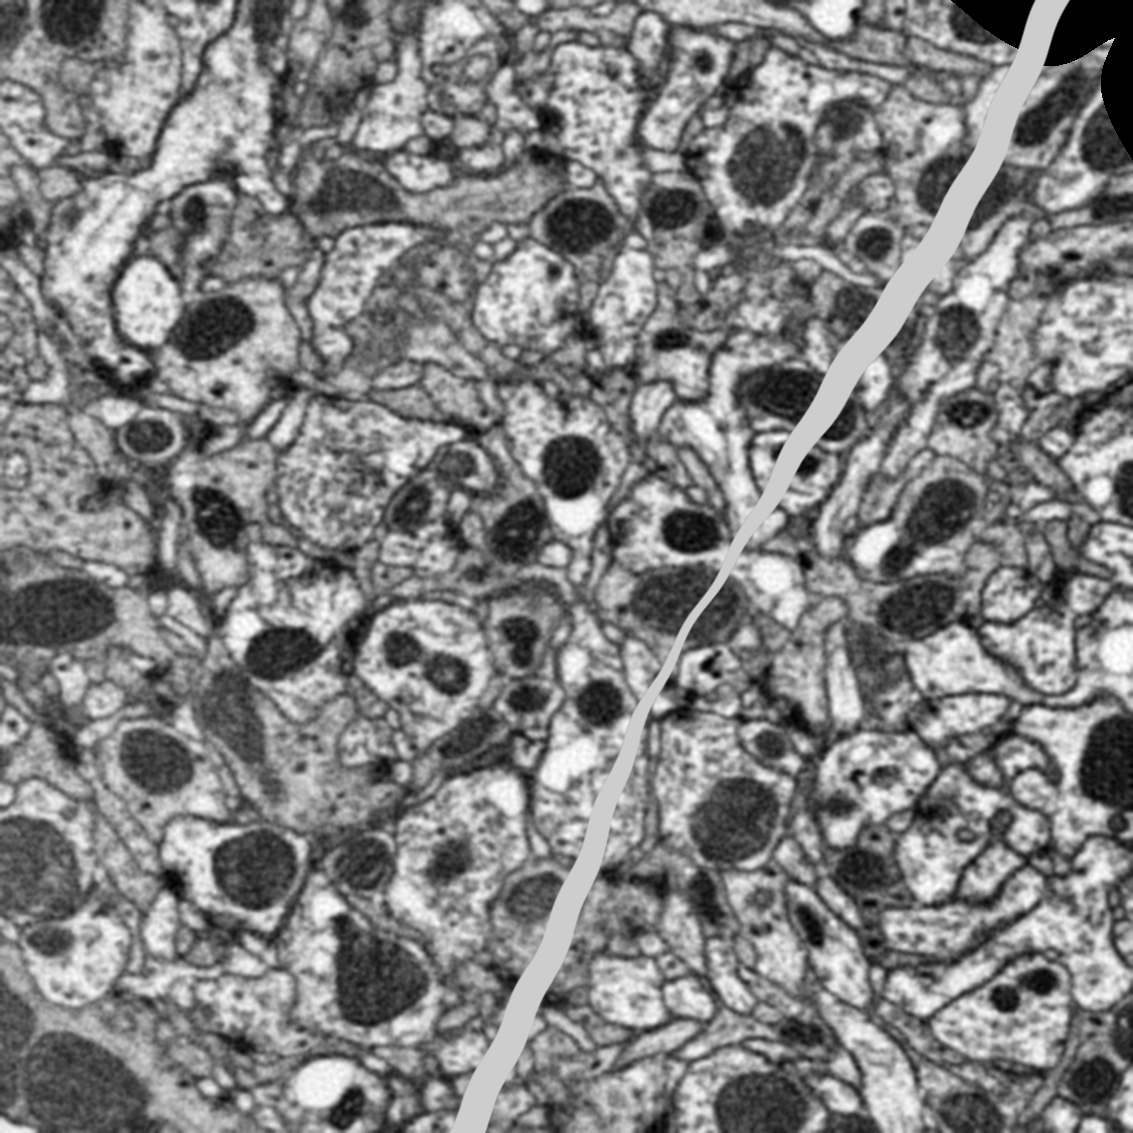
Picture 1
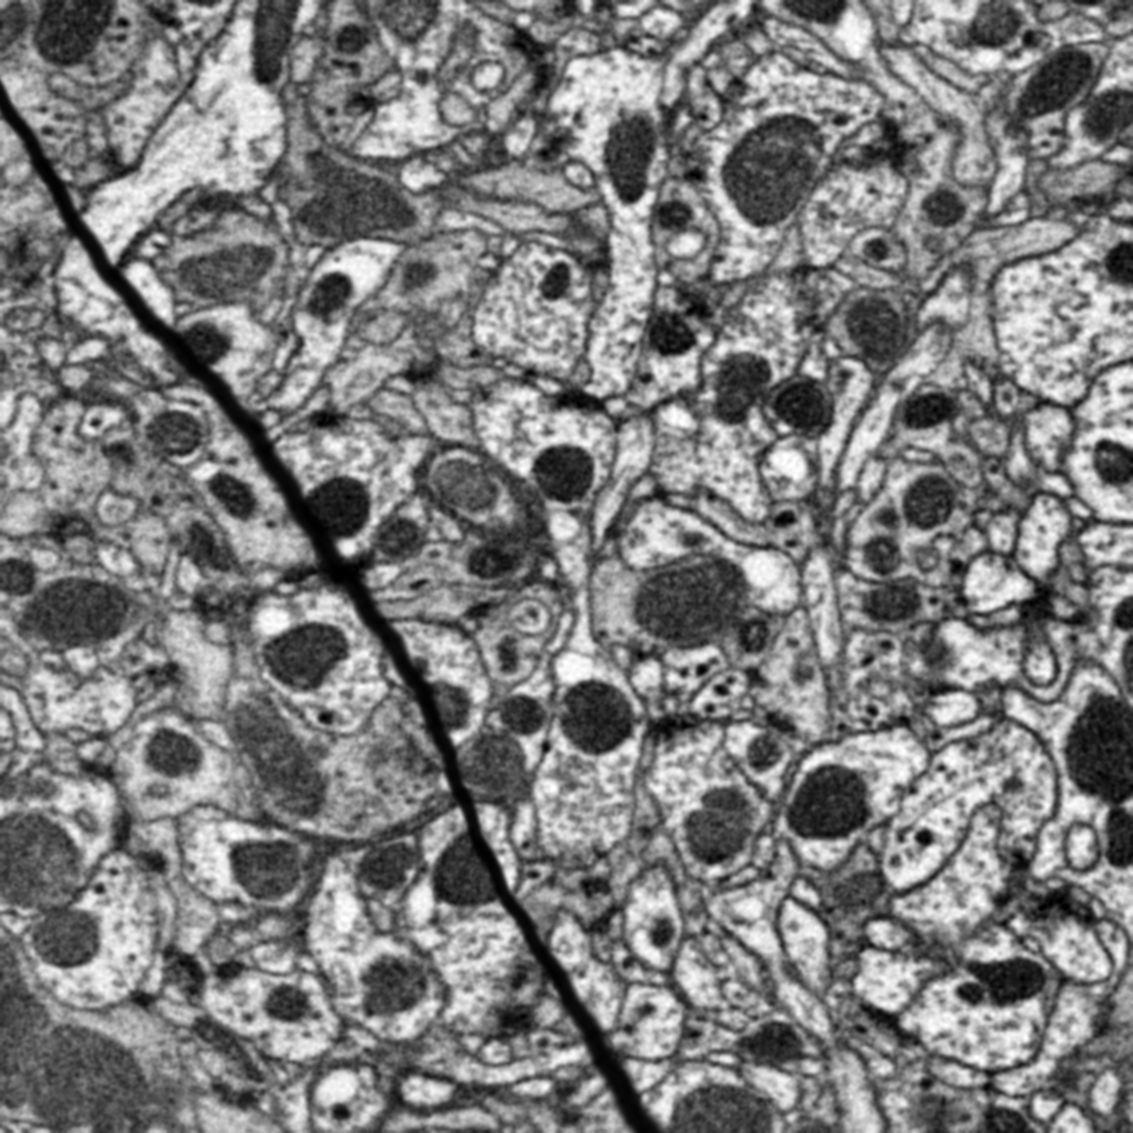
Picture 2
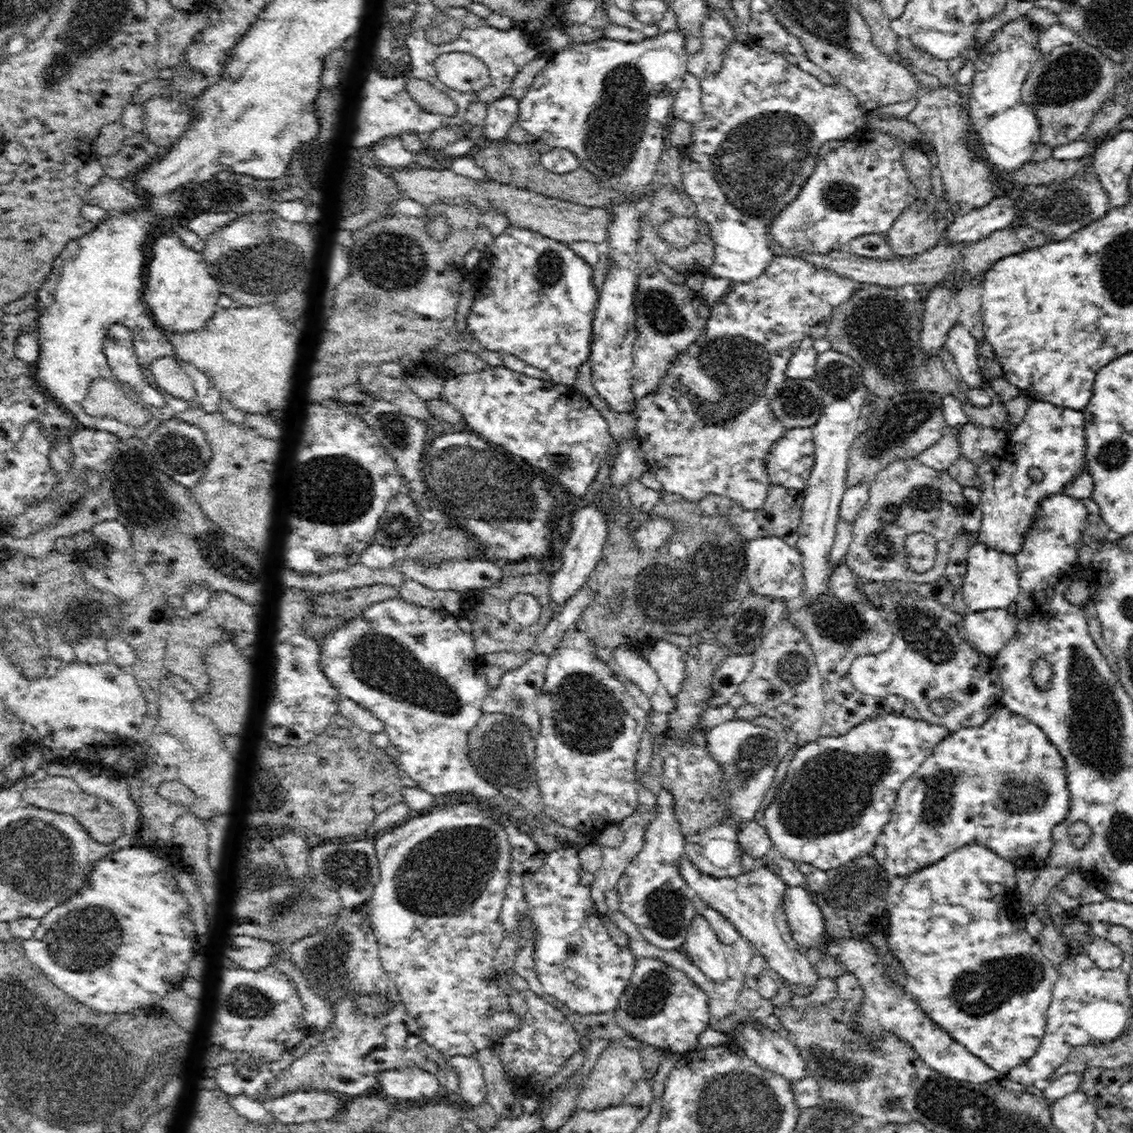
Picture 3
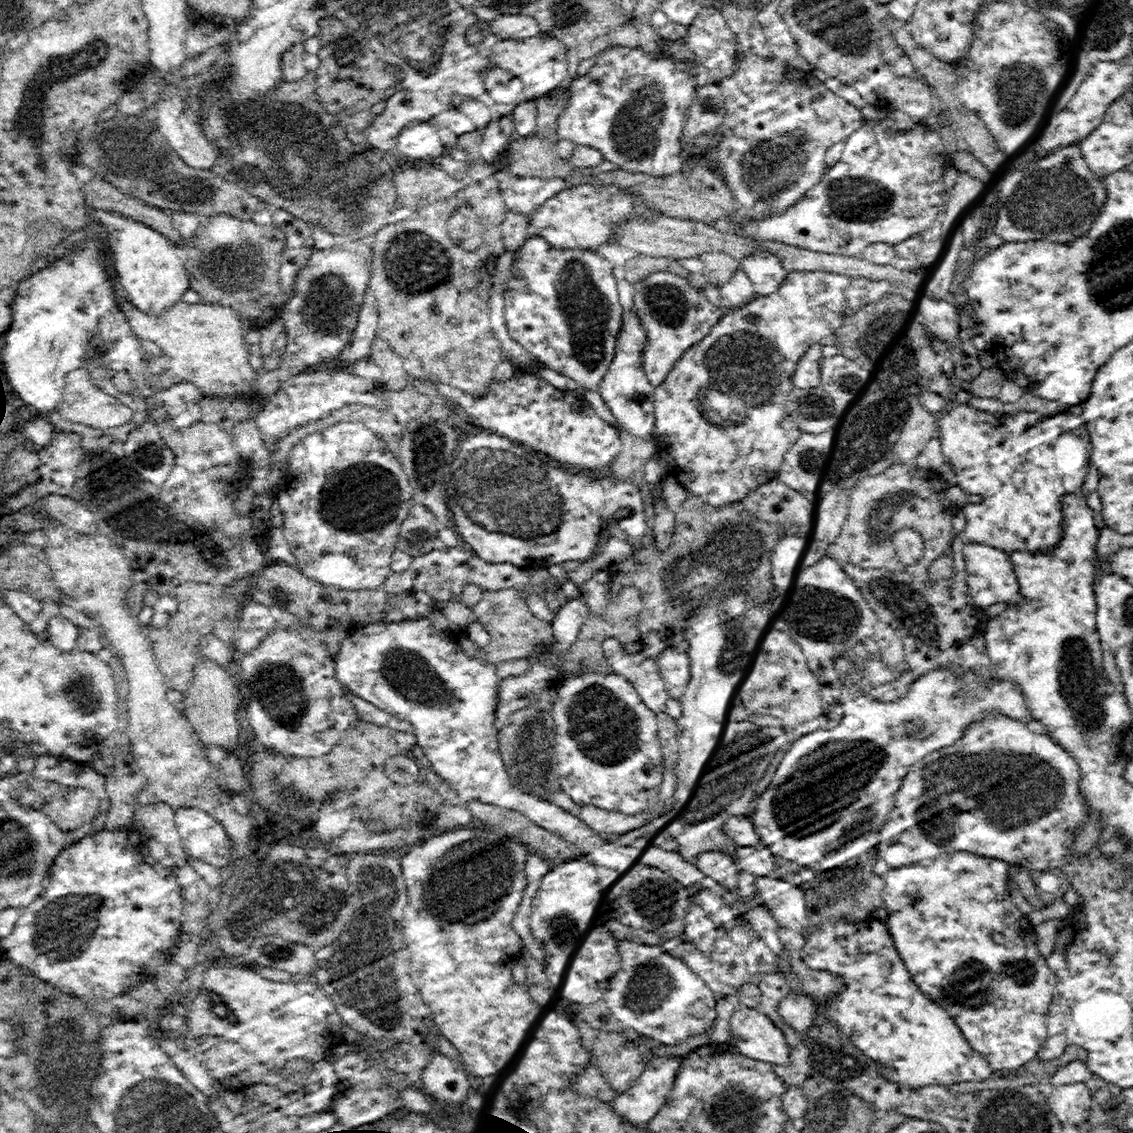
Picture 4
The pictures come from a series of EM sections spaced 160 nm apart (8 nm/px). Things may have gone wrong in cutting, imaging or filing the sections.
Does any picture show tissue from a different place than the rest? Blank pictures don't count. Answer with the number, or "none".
none

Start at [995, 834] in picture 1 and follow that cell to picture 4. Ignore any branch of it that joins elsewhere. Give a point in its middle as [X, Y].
[968, 946]

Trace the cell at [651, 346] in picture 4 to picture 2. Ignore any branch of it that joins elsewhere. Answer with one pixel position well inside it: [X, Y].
[677, 336]

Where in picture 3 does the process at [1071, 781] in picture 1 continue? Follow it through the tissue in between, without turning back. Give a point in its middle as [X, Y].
[1089, 716]

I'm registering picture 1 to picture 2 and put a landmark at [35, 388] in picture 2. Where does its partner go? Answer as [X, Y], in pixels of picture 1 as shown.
[8, 392]

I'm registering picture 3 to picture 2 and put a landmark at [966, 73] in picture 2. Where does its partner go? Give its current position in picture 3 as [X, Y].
[964, 72]

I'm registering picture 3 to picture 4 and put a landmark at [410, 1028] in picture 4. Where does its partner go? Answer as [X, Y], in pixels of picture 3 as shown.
[376, 1017]

